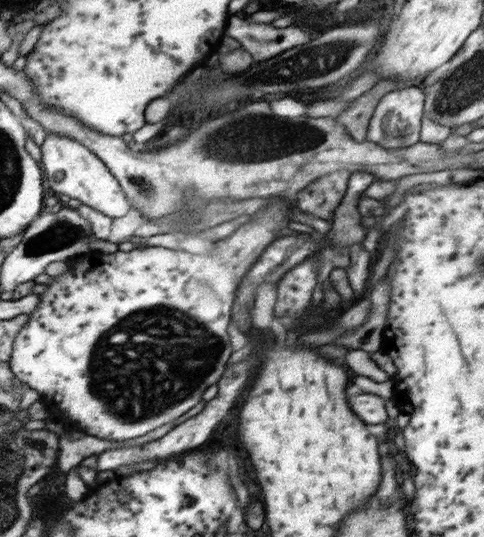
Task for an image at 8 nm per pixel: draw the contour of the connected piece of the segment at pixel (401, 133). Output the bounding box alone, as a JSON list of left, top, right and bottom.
[366,86,424,149]

